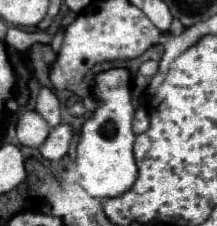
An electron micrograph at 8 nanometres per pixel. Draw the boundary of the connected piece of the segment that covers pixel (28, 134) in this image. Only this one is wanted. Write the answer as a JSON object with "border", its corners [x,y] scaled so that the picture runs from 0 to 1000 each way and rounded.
{"border":[[[115,491],[78,527],[78,615],[115,650],[189,650],[226,597],[226,553],[171,491]]]}

